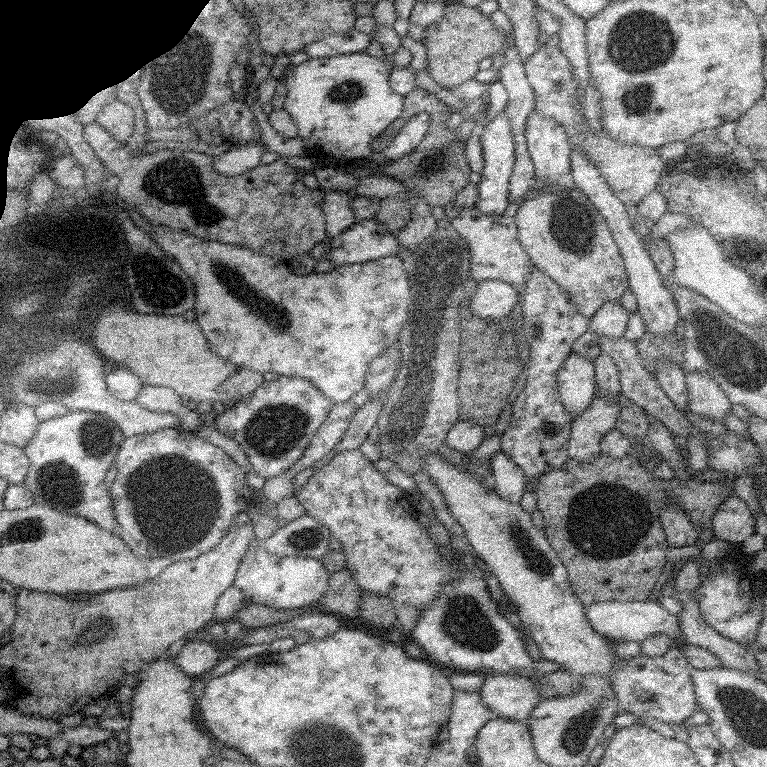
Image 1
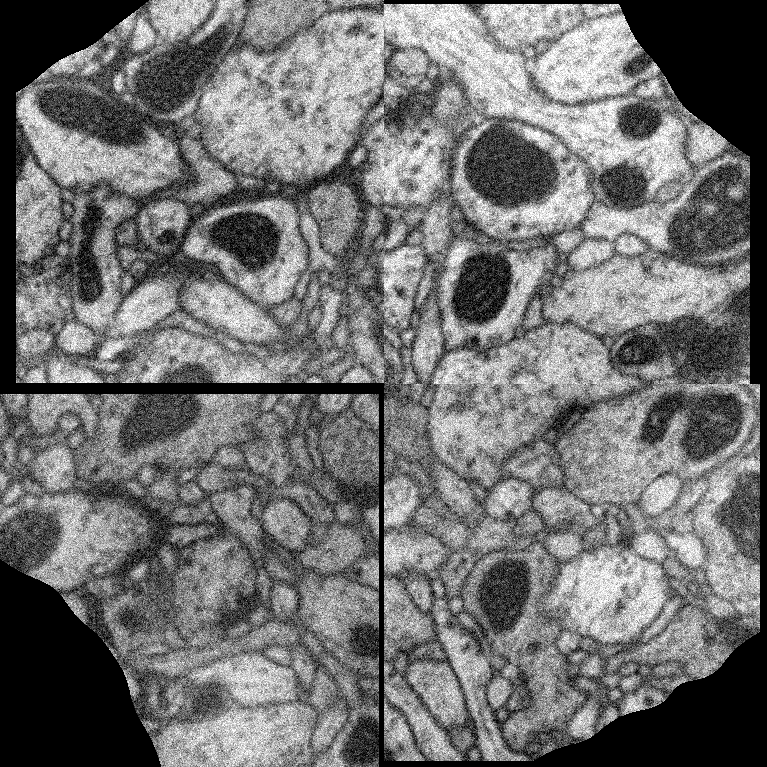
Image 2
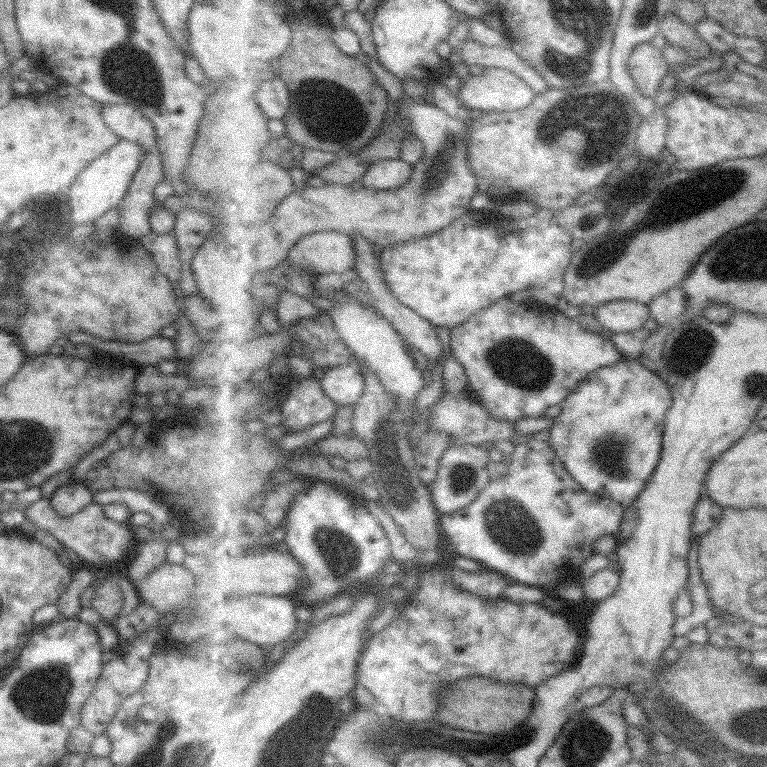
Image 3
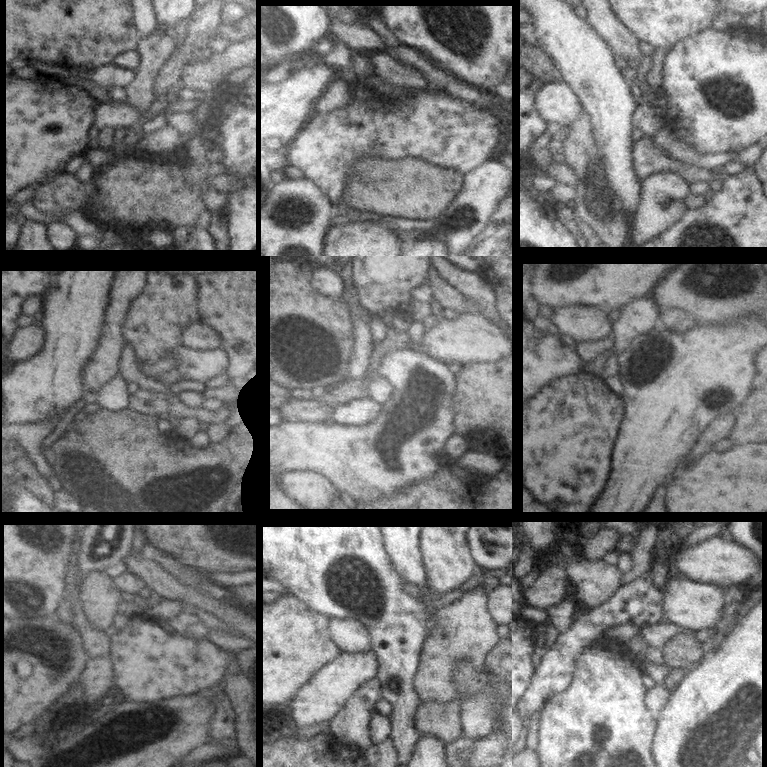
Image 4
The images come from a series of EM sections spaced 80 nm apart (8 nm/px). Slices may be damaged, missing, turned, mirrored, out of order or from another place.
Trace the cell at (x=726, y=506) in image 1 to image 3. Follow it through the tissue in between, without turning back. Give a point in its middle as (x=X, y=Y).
(x=70, y=499)

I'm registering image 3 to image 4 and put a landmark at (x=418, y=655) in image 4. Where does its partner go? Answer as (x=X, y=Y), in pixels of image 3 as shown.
(x=198, y=134)

